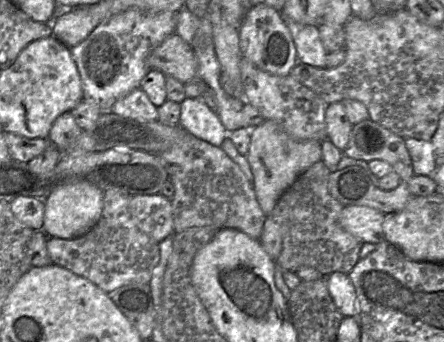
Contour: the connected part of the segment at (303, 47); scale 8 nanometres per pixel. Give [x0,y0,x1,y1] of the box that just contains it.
[284,19,328,68]

